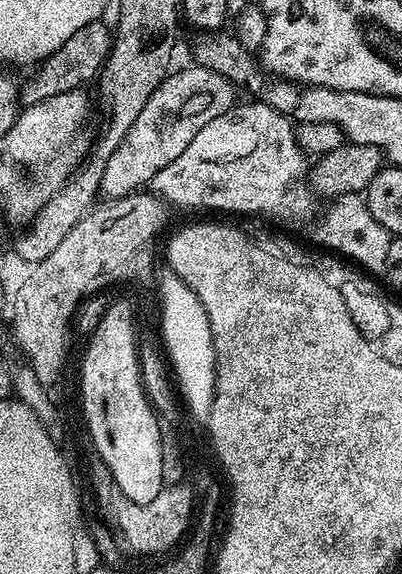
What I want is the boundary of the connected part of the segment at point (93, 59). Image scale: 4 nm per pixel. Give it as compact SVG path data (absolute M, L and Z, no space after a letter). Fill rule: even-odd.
M104 20L87 23L87 27L75 31L75 35L71 35L71 39L67 39L67 43L59 47L59 51L55 51L50 57L40 62L35 69L37 74L27 78L20 86L20 104L22 106L37 105L40 101L51 99L56 93L66 93L72 89L88 86L88 81L92 77L94 80L100 74L105 61L109 58L111 29L110 26L108 29L105 24Z

